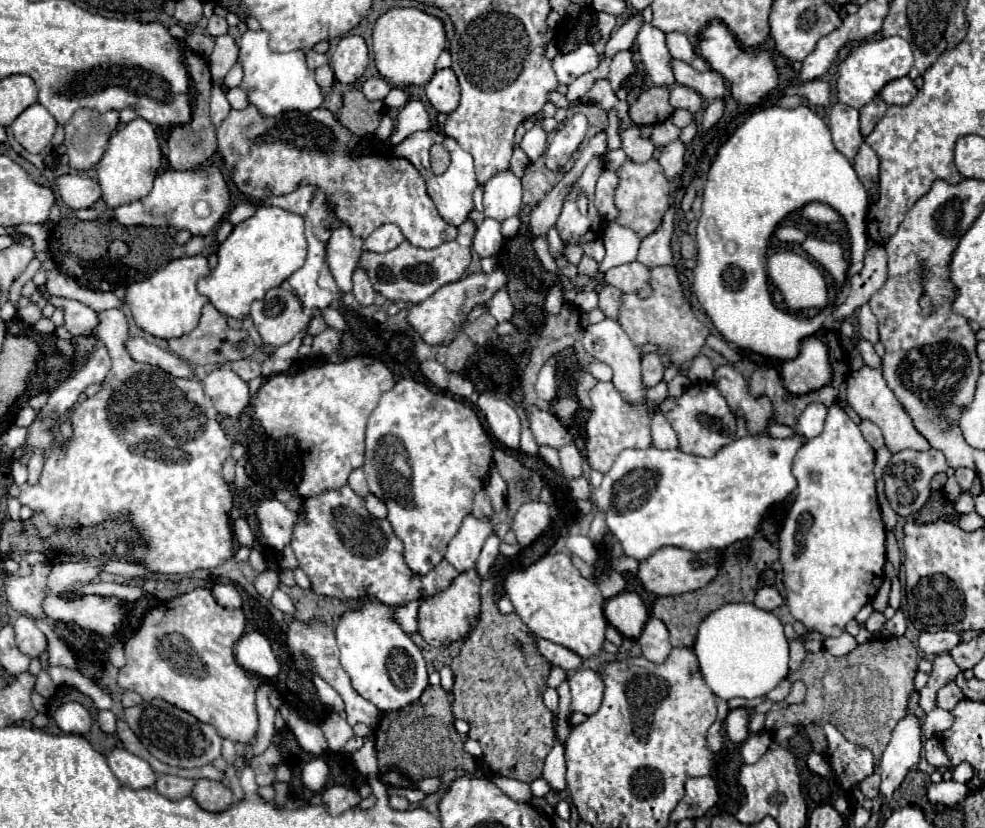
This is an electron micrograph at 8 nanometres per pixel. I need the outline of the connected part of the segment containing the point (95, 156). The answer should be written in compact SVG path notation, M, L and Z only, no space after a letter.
M80 108L64 126L66 154L70 166L76 170L90 170L100 162L108 138L118 126L118 112L98 112L92 108Z

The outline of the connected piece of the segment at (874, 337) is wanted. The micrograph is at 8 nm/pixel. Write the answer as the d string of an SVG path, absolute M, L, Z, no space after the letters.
M864 304L858 312L856 312L856 318L858 318L858 322L860 322L860 334L866 338L866 340L870 340L870 342L878 342L878 320L876 320L876 316L872 314L872 310L870 310L870 306L868 304Z

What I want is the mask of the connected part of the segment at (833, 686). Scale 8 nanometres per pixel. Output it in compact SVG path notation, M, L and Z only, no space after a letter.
M890 638L890 640L870 640L866 644L858 644L846 656L834 658L826 650L816 654L808 652L804 662L796 672L788 676L790 682L802 680L806 684L806 698L802 704L784 706L780 710L770 710L766 714L766 730L774 732L782 726L806 726L814 722L830 722L836 730L856 742L858 746L868 746L876 754L876 766L880 756L888 744L888 738L900 718L908 712L908 698L912 696L914 676L918 672L918 650L906 638Z

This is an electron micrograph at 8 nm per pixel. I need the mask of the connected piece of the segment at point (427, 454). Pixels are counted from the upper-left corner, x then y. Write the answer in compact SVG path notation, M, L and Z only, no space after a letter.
M400 380L392 390L384 392L378 406L374 408L374 412L370 414L368 418L368 428L366 428L366 462L364 462L364 474L366 474L366 480L368 480L368 488L372 494L376 494L380 500L384 500L384 504L388 506L388 520L396 532L396 536L404 542L404 560L406 564L416 572L416 574L428 574L446 554L446 546L448 542L454 538L454 534L460 530L460 524L464 520L464 514L470 514L472 512L472 498L474 494L484 486L484 480L488 476L488 470L490 470L490 464L492 464L492 440L490 436L484 432L476 412L448 396L448 394L440 394L440 392L432 392L430 388L426 388L424 384L416 382L416 380Z

